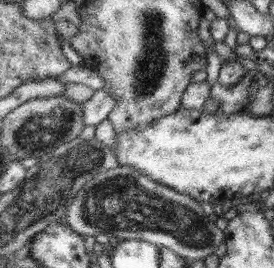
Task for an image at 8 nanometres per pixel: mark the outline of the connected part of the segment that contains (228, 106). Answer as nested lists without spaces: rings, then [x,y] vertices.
[[[244,74],[244,77],[232,86],[222,86],[216,81],[210,85],[209,97],[218,104],[223,113],[244,112],[241,108],[246,102],[246,89],[250,81],[255,78]]]

